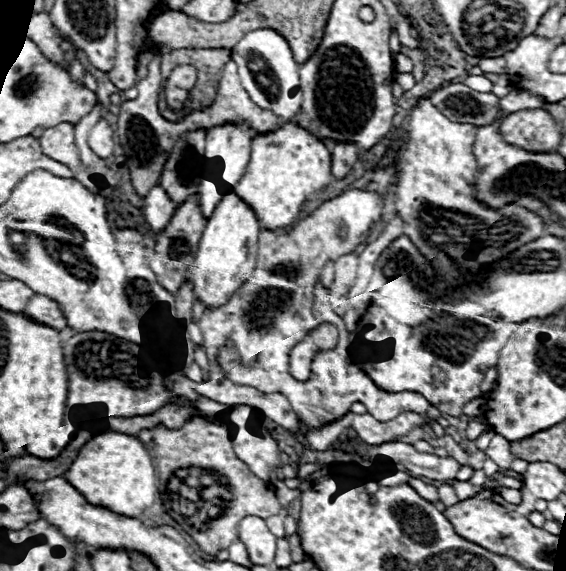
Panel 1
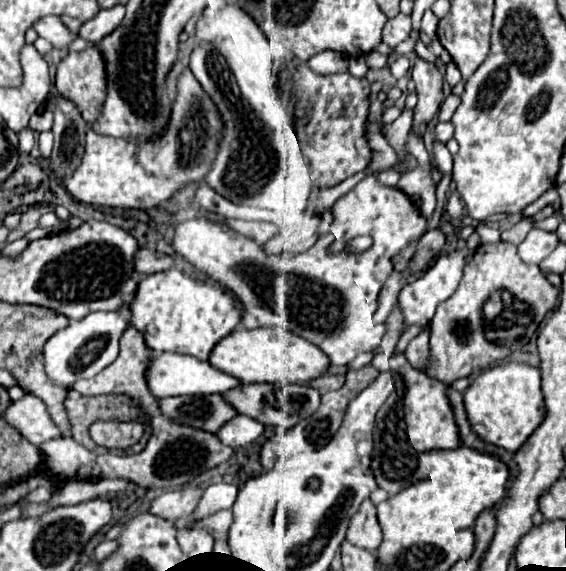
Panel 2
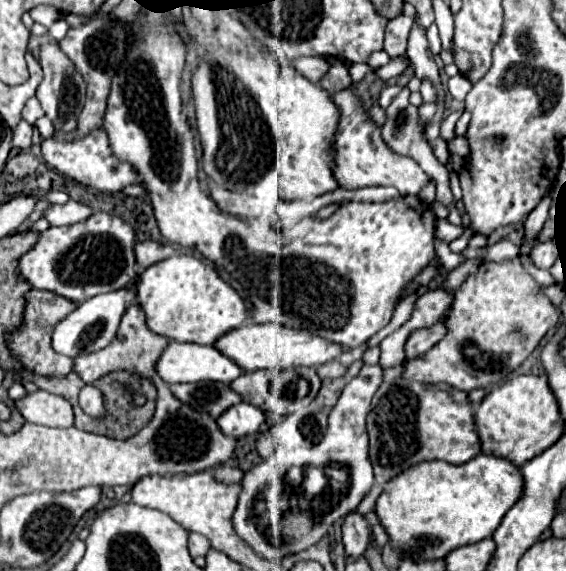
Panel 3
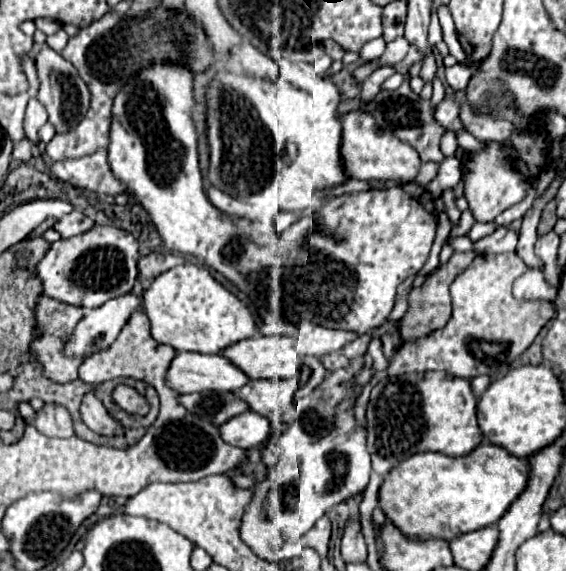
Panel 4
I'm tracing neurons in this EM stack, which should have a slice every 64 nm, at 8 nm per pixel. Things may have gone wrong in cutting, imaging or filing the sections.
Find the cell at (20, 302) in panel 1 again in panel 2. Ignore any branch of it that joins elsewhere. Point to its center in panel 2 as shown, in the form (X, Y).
(360, 566)

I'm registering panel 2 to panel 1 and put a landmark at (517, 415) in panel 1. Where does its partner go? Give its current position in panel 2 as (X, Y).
(357, 24)

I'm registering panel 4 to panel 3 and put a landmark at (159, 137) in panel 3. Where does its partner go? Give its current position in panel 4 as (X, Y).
(159, 147)

